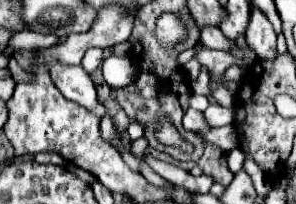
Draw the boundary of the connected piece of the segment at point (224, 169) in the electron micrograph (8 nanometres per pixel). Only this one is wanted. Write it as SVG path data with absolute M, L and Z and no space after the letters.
M208 141L204 143L204 155L200 157L200 161L196 165L200 165L204 173L212 175L216 179L216 183L222 183L224 187L228 187L232 177L234 177L232 171L228 169L226 153L220 147L216 147L216 145L208 143Z

